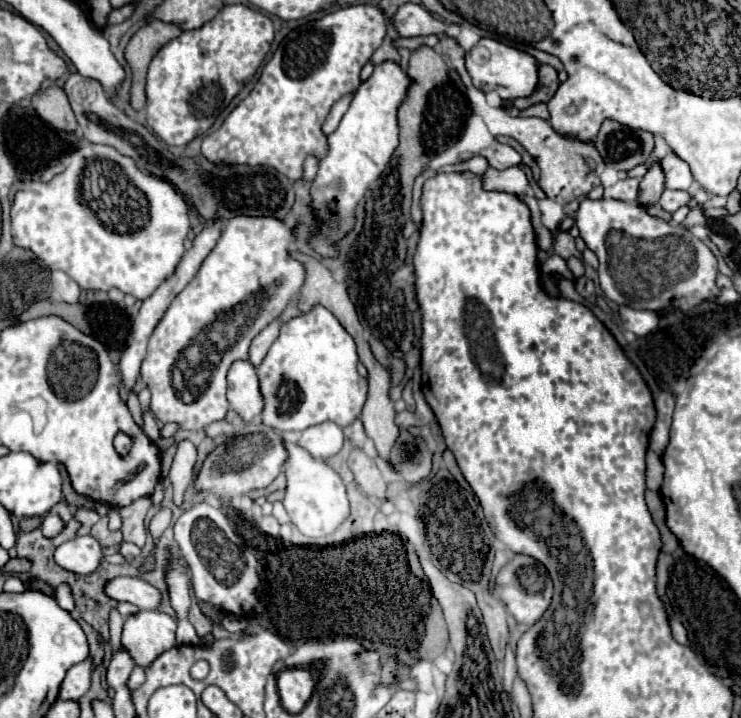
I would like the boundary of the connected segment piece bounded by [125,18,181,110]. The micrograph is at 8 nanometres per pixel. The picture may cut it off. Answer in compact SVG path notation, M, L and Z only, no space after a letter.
M153 18L149 24L139 28L125 48L125 60L133 72L133 86L131 86L131 106L141 110L145 106L145 76L147 66L155 52L181 34L177 24L165 24Z

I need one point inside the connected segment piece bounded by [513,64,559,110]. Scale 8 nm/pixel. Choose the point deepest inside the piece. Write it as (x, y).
(548, 81)

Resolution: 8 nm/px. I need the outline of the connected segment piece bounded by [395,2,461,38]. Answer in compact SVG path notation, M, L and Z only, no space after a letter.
M403 4L399 12L395 14L395 26L403 38L409 36L427 36L427 34L445 34L451 38L457 38L461 32L461 24L445 24L437 18L431 18L431 14L419 6L419 4Z

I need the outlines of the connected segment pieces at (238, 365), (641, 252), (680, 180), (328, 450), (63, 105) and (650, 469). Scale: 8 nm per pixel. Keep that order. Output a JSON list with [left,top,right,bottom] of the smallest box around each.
[[227,362,263,422],[575,198,721,314],[661,154,693,190],[297,422,345,460],[33,88,77,132],[645,448,663,490]]

